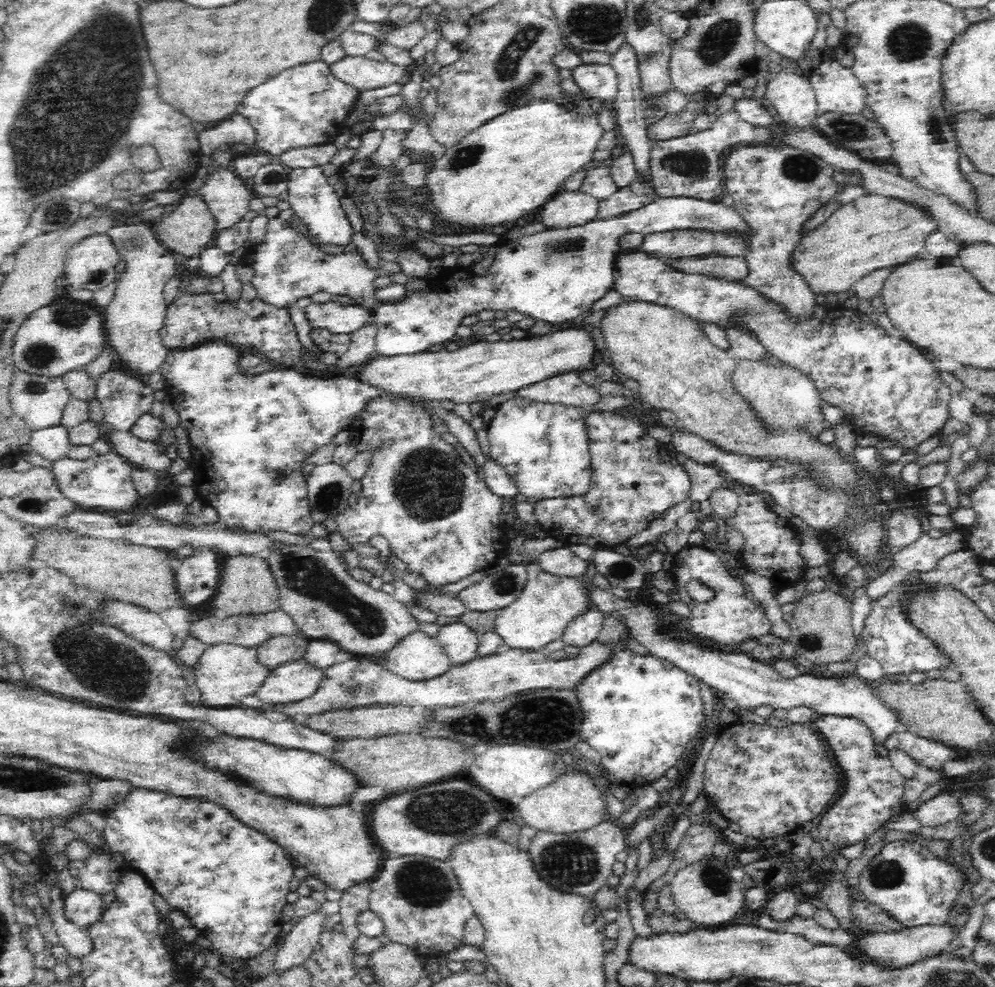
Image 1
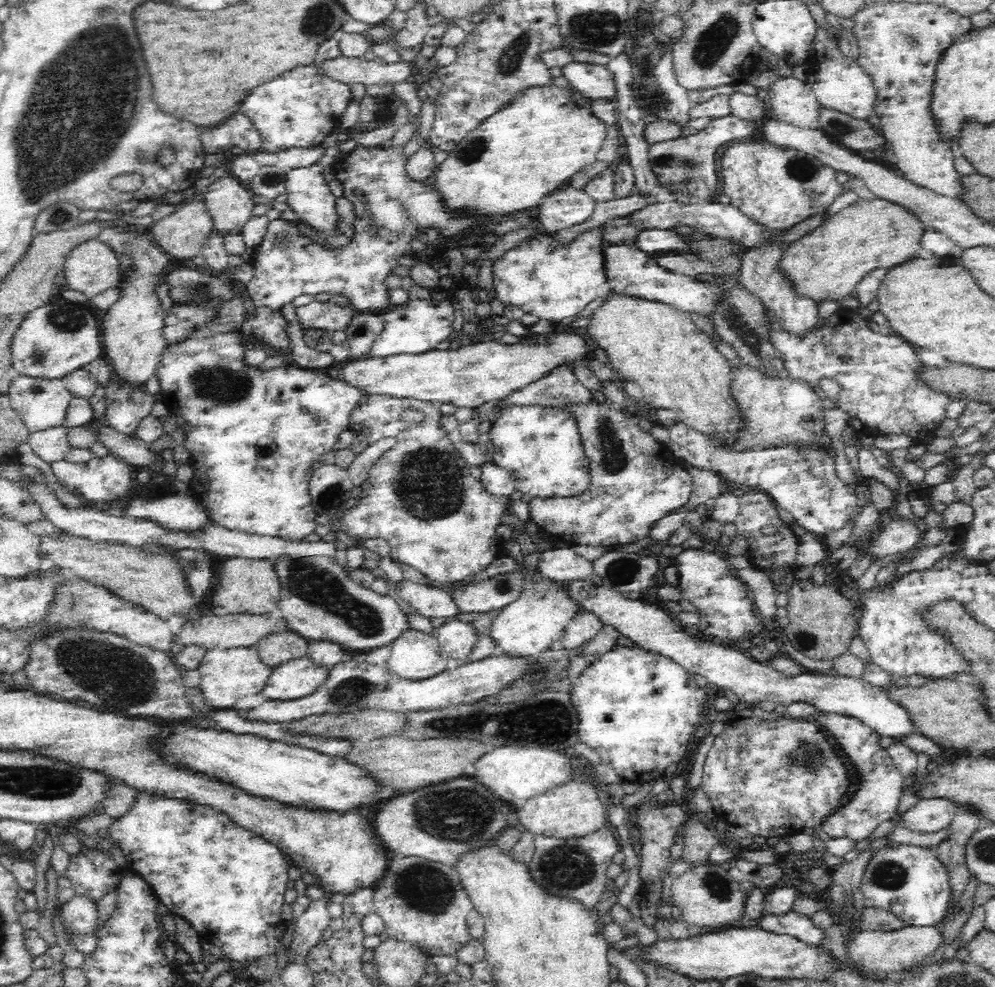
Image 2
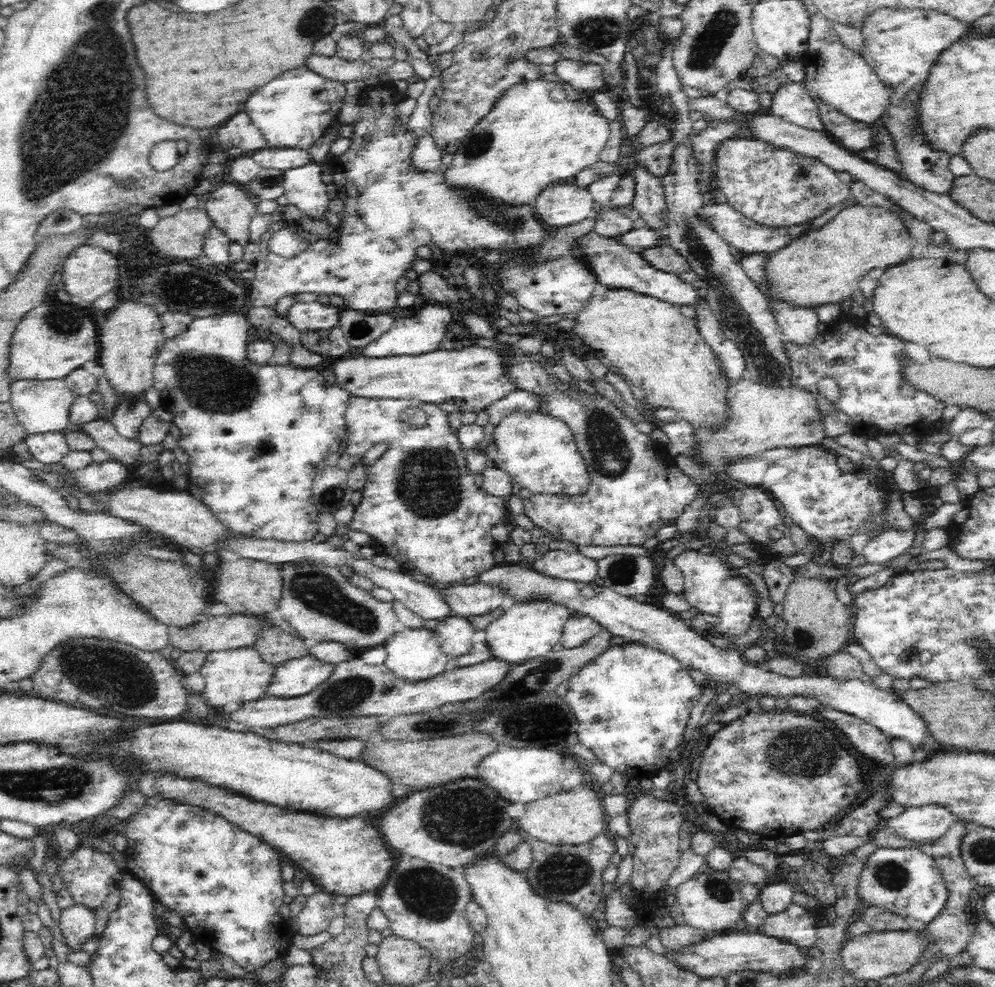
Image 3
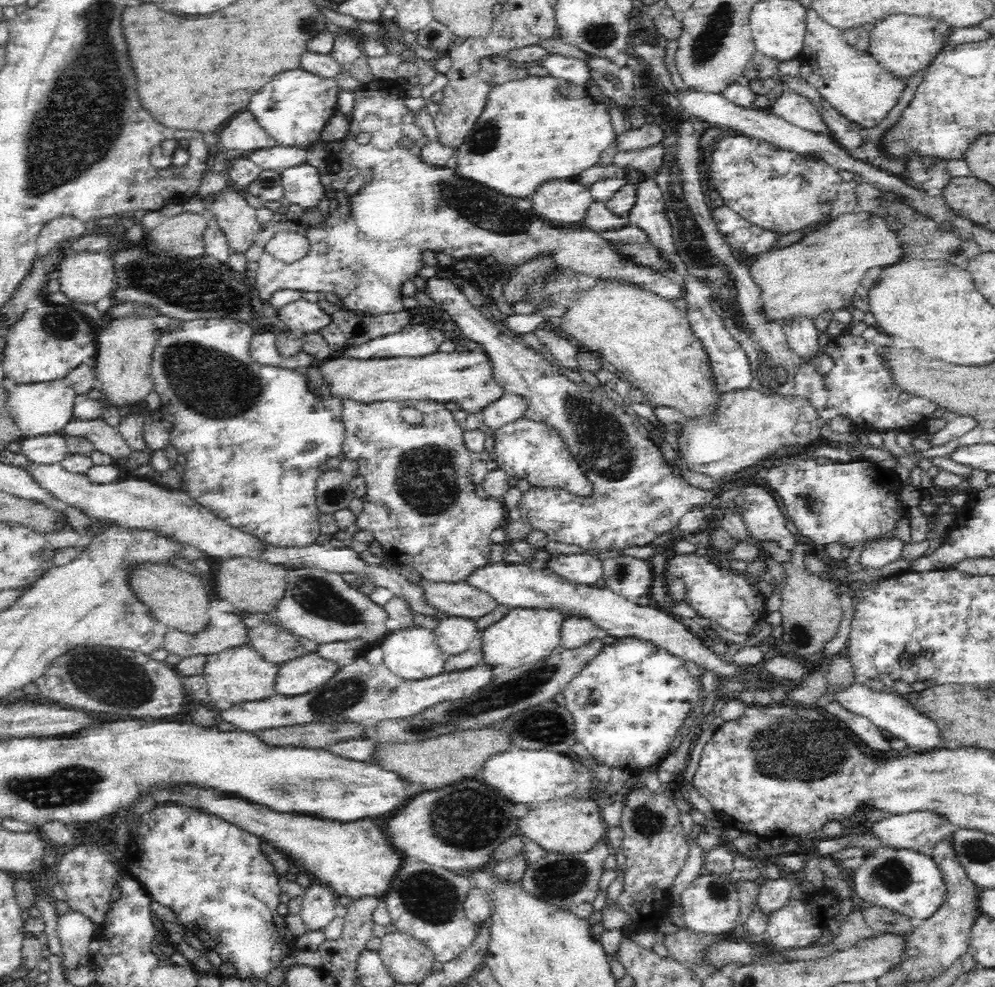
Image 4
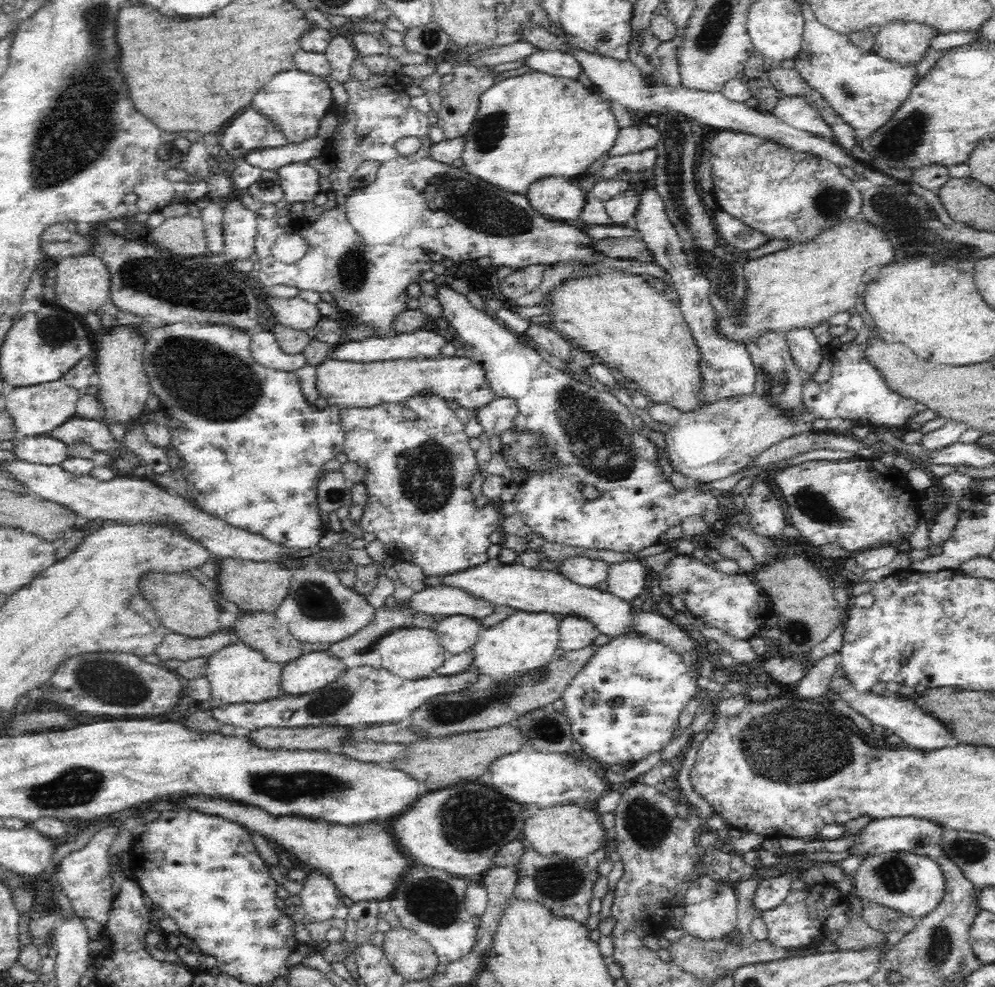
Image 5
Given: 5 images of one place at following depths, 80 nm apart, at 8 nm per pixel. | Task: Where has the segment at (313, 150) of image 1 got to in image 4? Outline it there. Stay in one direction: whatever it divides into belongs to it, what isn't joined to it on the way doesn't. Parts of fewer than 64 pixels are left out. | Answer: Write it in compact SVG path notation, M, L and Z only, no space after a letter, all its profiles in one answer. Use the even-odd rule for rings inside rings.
M274 146L272 148L260 149L252 152L248 157L263 170L273 170L281 173L284 169L306 164L306 148Z

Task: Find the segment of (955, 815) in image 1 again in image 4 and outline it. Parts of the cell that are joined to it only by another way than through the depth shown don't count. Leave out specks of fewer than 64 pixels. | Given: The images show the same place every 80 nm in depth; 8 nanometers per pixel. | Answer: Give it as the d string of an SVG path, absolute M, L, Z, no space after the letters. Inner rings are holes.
M914 810L908 814L890 815L869 827L868 832L880 837L882 847L912 849L929 854L940 839L956 830L942 814L932 810Z

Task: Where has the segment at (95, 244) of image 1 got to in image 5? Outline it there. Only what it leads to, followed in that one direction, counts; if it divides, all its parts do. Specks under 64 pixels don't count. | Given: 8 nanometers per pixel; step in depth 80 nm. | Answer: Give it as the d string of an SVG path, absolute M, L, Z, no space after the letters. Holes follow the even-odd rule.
M86 254L68 257L54 265L58 271L55 278L55 298L52 304L64 307L84 318L88 312L95 312L100 306L110 301L111 273L108 266L98 256Z

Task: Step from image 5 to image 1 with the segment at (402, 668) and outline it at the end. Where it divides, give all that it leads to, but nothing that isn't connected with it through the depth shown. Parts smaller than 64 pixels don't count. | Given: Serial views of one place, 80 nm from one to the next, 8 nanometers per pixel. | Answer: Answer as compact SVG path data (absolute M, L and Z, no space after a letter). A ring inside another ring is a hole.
M418 630L395 644L385 658L384 666L405 680L421 682L446 674L450 663L437 637Z

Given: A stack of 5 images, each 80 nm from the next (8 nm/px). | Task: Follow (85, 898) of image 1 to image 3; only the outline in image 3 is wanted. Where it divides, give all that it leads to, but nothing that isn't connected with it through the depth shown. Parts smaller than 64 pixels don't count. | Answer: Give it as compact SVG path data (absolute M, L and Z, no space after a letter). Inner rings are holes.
M72 902L70 906L61 909L59 928L64 936L65 946L74 952L81 951L81 944L92 936L96 922L96 910L84 903Z

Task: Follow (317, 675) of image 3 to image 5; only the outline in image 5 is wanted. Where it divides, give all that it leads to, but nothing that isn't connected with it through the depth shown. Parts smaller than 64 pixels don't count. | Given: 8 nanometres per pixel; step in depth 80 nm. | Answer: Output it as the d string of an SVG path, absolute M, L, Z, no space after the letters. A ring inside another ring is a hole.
M311 651L288 661L282 667L280 691L284 695L302 695L320 690L340 678L346 665L326 651Z

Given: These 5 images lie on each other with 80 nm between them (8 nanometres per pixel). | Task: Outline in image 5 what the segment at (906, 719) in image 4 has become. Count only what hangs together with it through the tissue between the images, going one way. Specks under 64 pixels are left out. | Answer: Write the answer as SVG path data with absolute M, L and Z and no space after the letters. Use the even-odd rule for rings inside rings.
M860 692L847 693L844 696L847 700L850 709L862 714L868 718L872 724L882 726L889 733L893 733L897 738L899 737L910 750L934 750L934 748L944 748L950 740L952 735L949 730L946 730L936 718L924 714L910 698L903 696L895 697L881 696L881 694L874 694L874 692Z

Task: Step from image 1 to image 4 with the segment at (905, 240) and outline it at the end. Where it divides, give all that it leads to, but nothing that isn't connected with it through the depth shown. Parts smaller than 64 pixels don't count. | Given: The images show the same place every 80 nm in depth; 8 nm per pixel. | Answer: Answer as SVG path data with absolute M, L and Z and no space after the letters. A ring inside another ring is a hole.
M846 212L828 222L826 226L820 226L818 230L804 235L799 241L761 254L753 258L751 276L754 277L760 289L762 289L762 301L764 301L764 313L772 317L774 321L782 324L792 317L817 318L824 312L834 312L846 308L852 304L854 292L860 285L862 276L867 274L866 270L875 267L890 267L904 258L904 246L898 238L898 230L894 230L889 220L883 216L876 216L871 212Z

